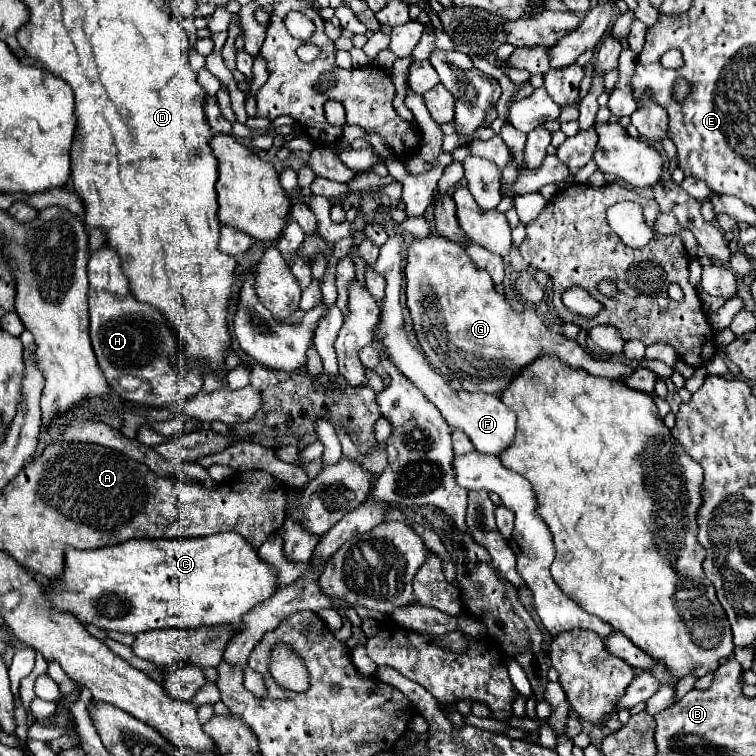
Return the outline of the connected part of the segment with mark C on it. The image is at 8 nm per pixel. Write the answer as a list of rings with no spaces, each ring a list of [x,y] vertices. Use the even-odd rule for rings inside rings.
[[[221,532],[213,536],[203,536],[203,538],[189,538],[189,540],[179,540],[179,538],[161,538],[161,540],[127,540],[117,546],[107,546],[107,548],[97,548],[97,550],[77,550],[77,548],[67,548],[65,550],[65,572],[59,580],[51,580],[51,584],[45,588],[53,606],[57,610],[67,610],[77,616],[79,622],[89,622],[95,624],[97,628],[103,630],[119,630],[119,632],[129,632],[129,634],[139,634],[147,630],[157,630],[157,628],[197,628],[197,626],[219,626],[219,624],[241,624],[241,616],[249,612],[255,604],[267,600],[275,590],[277,590],[277,570],[265,562],[259,552],[241,536],[235,532]]]

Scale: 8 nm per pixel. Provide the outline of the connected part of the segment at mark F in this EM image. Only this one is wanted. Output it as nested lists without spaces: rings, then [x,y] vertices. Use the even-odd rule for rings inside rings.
[[[393,234],[381,246],[381,254],[379,254],[377,262],[373,264],[373,270],[377,270],[379,274],[383,274],[387,278],[381,324],[375,330],[375,336],[383,338],[383,344],[387,348],[391,360],[395,362],[395,366],[401,370],[401,374],[405,374],[427,396],[427,400],[439,408],[439,412],[443,414],[443,418],[447,420],[447,424],[451,428],[463,430],[471,438],[475,450],[479,450],[483,454],[499,456],[503,450],[507,450],[507,446],[511,446],[511,440],[515,440],[515,412],[509,410],[493,394],[465,392],[465,390],[455,392],[449,386],[449,380],[443,378],[439,372],[435,372],[427,364],[423,352],[409,344],[407,332],[403,330],[403,316],[401,316],[401,306],[399,306],[399,290],[401,290],[401,280],[403,280],[403,250],[405,250],[405,238],[401,234]]]

